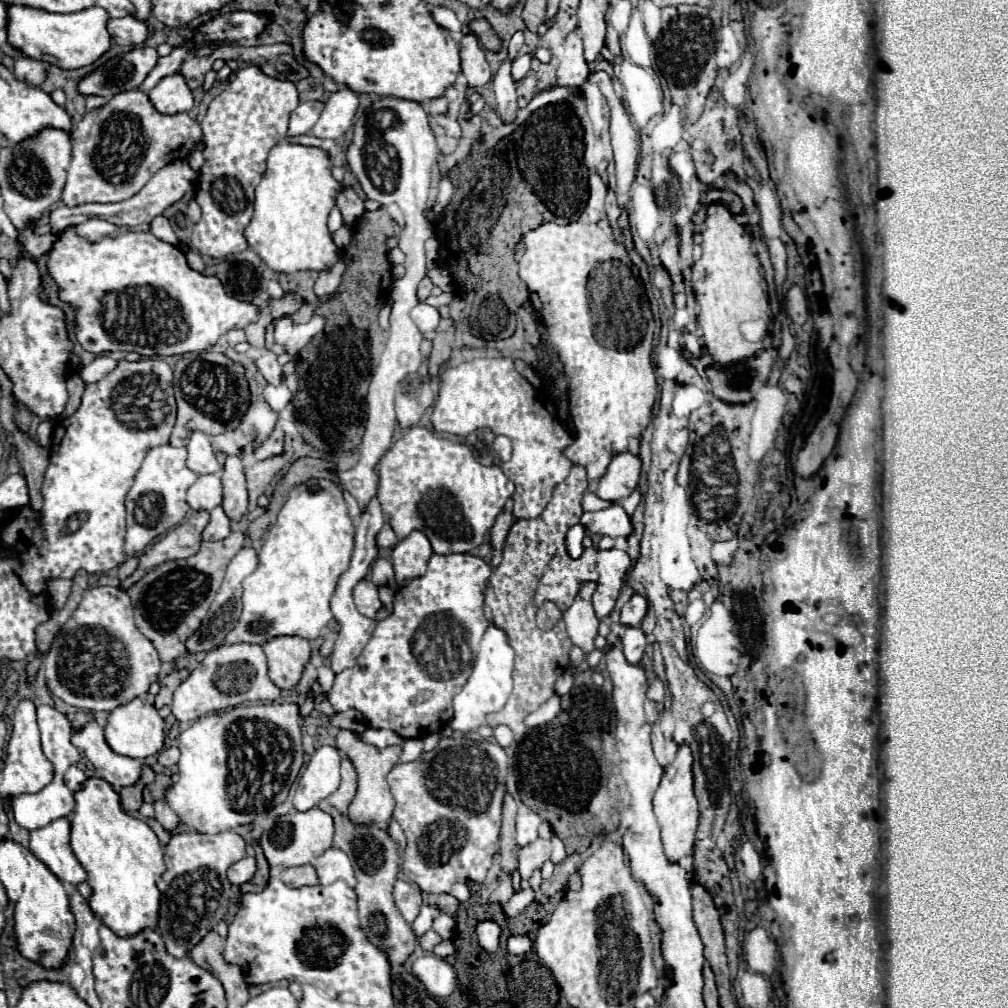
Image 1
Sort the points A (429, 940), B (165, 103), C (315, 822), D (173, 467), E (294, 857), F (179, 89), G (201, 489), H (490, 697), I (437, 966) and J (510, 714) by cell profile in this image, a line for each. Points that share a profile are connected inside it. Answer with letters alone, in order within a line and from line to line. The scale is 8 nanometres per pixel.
A
B F
C E
D
G
H
I
J

